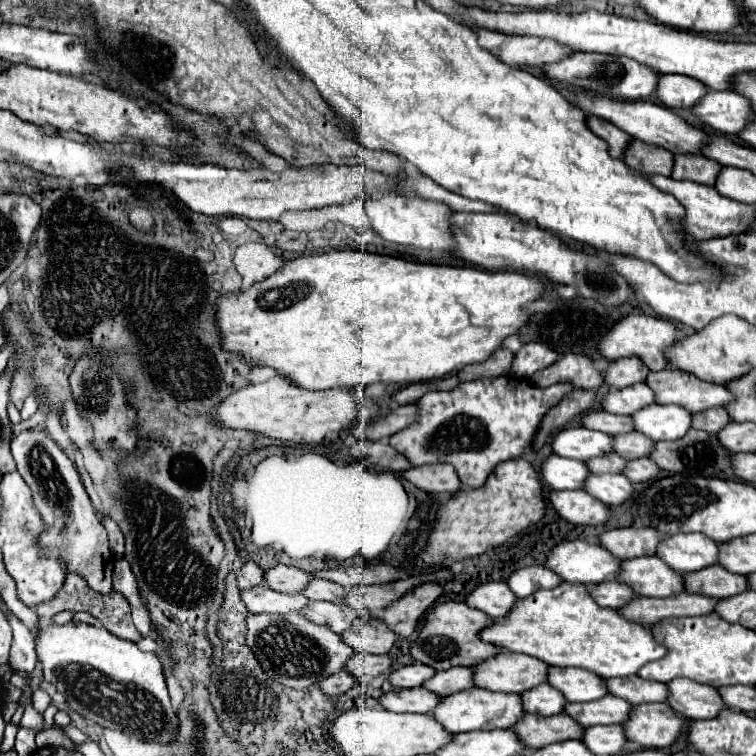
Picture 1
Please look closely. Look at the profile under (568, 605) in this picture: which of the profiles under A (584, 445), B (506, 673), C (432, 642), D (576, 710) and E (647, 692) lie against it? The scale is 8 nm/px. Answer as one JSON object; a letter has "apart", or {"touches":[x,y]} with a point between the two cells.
{"A":"apart","B":{"touches":[527,655]},"C":{"touches":[486,641]},"D":"apart","E":{"touches":[620,676]}}

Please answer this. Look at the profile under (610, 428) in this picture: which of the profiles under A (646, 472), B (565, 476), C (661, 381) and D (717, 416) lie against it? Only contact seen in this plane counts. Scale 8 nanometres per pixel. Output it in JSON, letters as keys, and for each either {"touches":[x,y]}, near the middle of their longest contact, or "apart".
{"A":"apart","B":"apart","C":"apart","D":"apart"}

